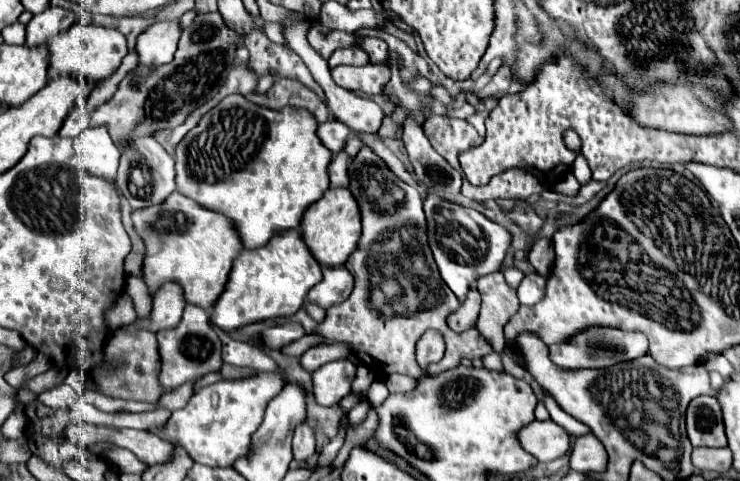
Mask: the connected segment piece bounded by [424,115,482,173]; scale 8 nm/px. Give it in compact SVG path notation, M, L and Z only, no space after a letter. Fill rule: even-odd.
M442 115L426 117L424 133L430 145L434 147L434 151L440 153L450 166L460 173L462 173L458 165L460 151L482 143L482 137L468 121L454 119L454 117L442 117Z

